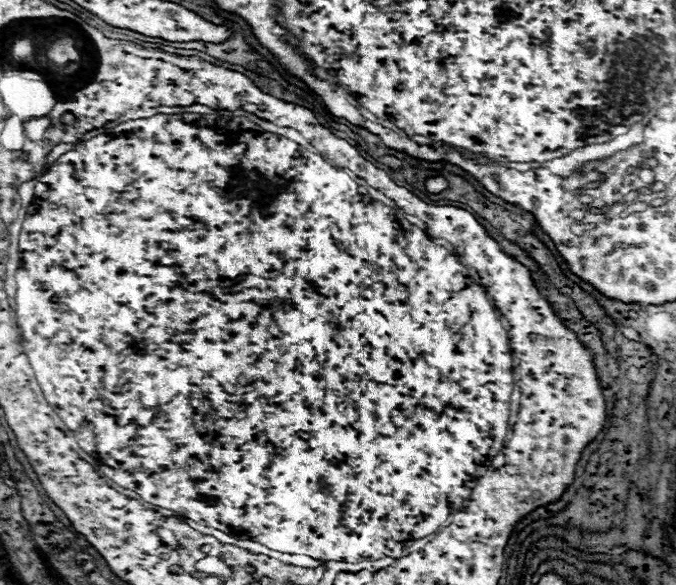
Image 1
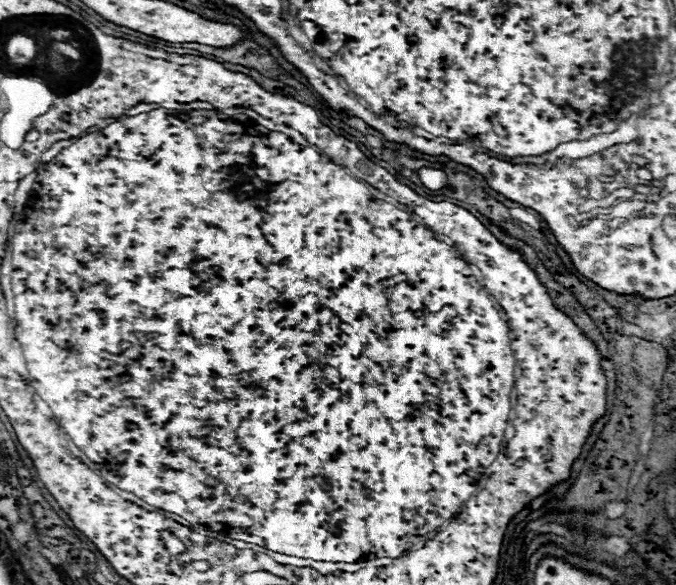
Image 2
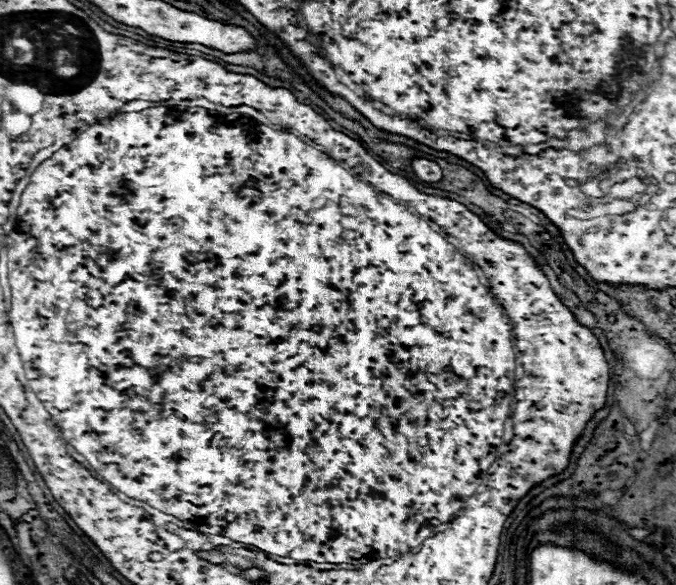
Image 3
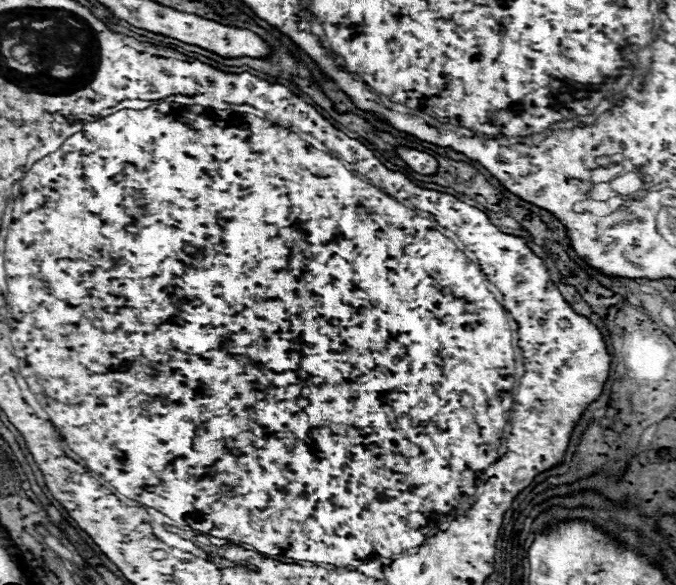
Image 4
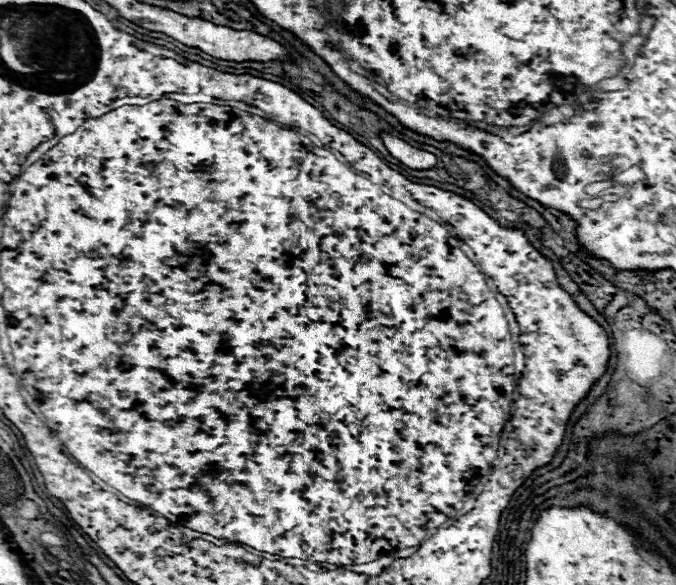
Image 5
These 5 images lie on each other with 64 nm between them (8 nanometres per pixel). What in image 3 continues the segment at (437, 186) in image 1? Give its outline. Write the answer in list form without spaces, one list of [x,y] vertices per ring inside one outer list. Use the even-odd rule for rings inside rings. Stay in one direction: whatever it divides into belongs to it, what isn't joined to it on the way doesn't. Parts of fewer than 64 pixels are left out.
[[[414,158],[412,160],[412,168],[416,174],[420,174],[420,178],[424,182],[438,182],[442,180],[442,170],[436,162],[428,160],[428,158]]]

